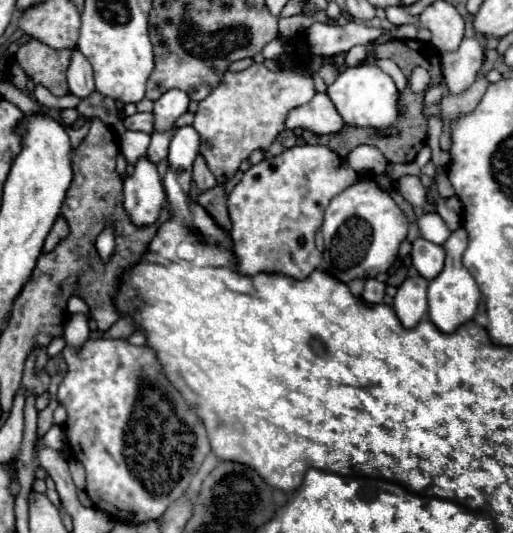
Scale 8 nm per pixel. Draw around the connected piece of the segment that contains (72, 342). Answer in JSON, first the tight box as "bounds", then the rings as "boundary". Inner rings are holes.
{"bounds":[64,314,88,348],"boundary":[[[74,314],[64,326],[64,342],[70,348],[80,348],[88,340],[88,318],[84,314]]]}

